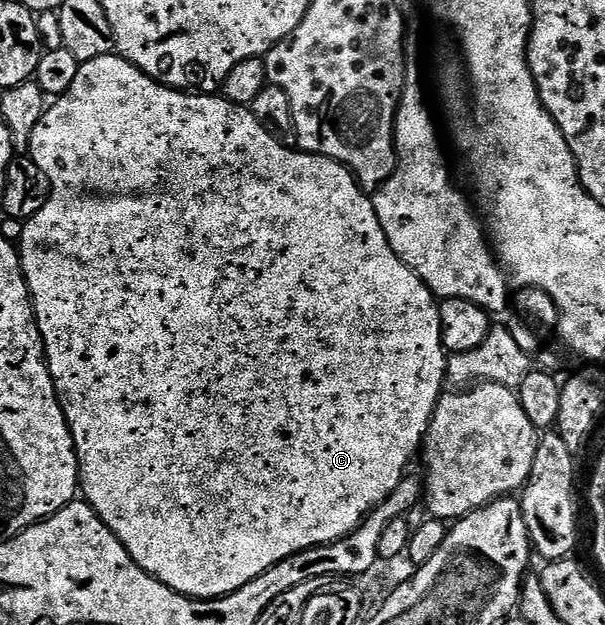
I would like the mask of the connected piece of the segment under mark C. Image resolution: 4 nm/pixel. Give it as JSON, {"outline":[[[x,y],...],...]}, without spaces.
{"outline":[[[116,52],[81,62],[75,83],[71,83],[64,97],[56,98],[44,110],[41,121],[31,131],[27,153],[49,181],[49,198],[43,211],[23,224],[19,240],[21,274],[25,277],[29,295],[33,299],[33,315],[37,319],[37,330],[41,332],[41,342],[45,344],[45,362],[49,365],[49,374],[61,401],[61,410],[65,412],[69,432],[73,435],[80,492],[103,519],[103,523],[111,527],[119,543],[127,547],[131,559],[135,559],[143,571],[183,595],[212,599],[226,597],[239,591],[239,587],[247,587],[251,579],[259,579],[259,575],[283,563],[283,559],[332,541],[341,541],[348,533],[355,532],[377,505],[388,499],[399,483],[405,480],[405,468],[412,463],[416,453],[418,456],[422,452],[437,401],[447,385],[447,350],[441,343],[438,298],[421,282],[419,275],[415,275],[415,271],[407,268],[395,255],[395,251],[391,251],[391,243],[387,243],[387,235],[383,235],[379,215],[375,215],[372,196],[357,184],[353,172],[330,157],[318,157],[316,153],[294,151],[281,145],[274,137],[267,135],[263,127],[259,127],[259,119],[255,119],[252,108],[233,105],[220,95],[194,95],[189,91],[161,85]]]}

